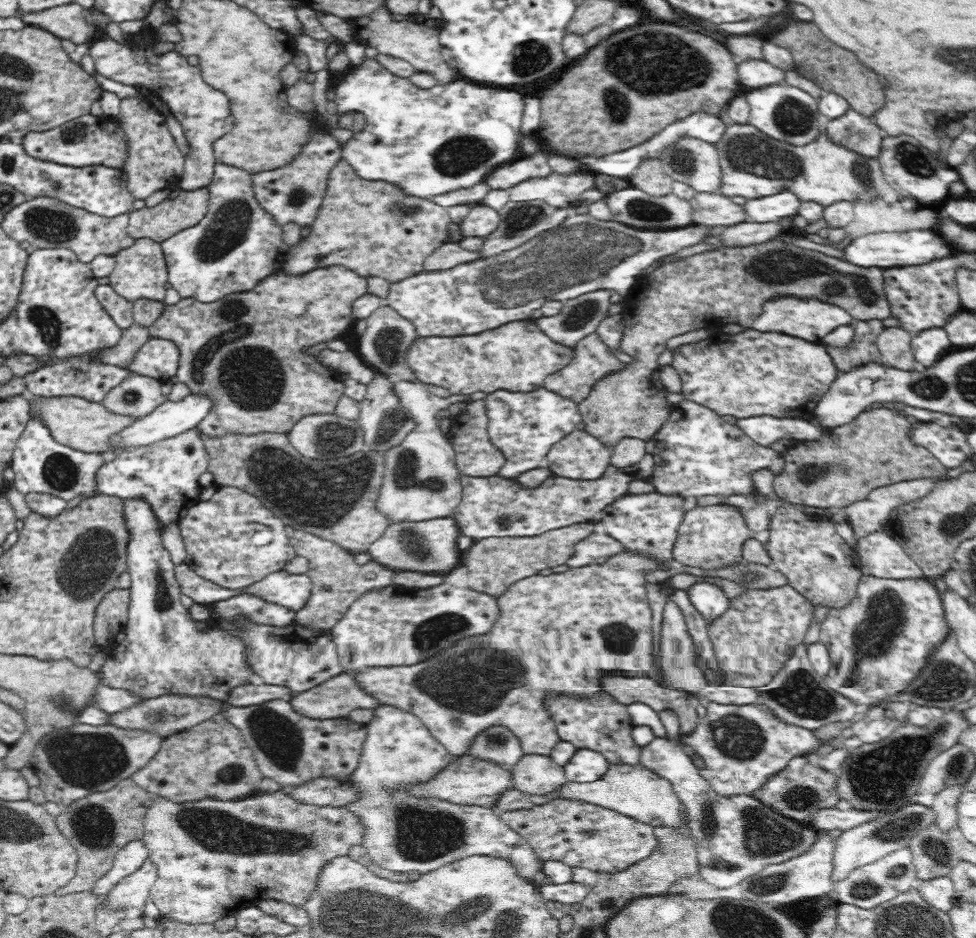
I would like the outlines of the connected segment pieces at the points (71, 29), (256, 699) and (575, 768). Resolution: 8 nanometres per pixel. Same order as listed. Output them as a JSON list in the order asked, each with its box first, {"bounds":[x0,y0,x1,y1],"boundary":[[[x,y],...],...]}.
[{"bounds":[16,4,93,44],"boundary":[[[66,4],[37,14],[24,14],[19,10],[16,17],[27,25],[46,29],[59,39],[70,40],[74,44],[88,43],[93,30],[92,25],[86,23],[85,9],[78,4]]]},{"bounds":[227,683,295,707],"boundary":[[[248,683],[244,686],[237,686],[230,693],[227,702],[232,707],[249,707],[255,704],[264,704],[271,700],[288,700],[294,696],[295,692],[288,687],[279,687],[273,684]]]},{"bounds":[563,749,609,783],"boundary":[[[577,749],[563,766],[568,782],[591,783],[604,776],[609,769],[606,757],[595,750]]]}]

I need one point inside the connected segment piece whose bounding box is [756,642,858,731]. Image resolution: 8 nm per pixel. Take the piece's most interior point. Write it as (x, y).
(798, 694)

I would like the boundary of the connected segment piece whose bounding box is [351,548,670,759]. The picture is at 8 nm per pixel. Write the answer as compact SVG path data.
M626 548L614 556L610 556L603 563L588 564L583 567L570 567L562 573L552 573L544 576L529 576L528 578L518 580L508 591L502 592L501 595L494 596L496 605L498 605L498 618L495 620L492 629L487 634L474 636L466 636L456 640L454 644L450 644L448 648L441 650L438 655L434 655L418 664L410 666L368 666L362 670L354 670L354 676L360 683L360 687L365 689L370 696L373 696L380 705L390 705L415 714L430 729L432 735L447 748L447 751L455 759L469 752L469 746L473 743L473 739L488 727L502 726L508 731L512 731L522 745L524 754L542 754L550 755L552 749L558 742L562 741L557 733L555 721L547 712L543 700L547 693L569 694L572 697L590 697L594 694L605 692L601 687L600 675L606 673L622 674L624 676L643 676L650 675L653 671L654 656L652 655L652 608L648 603L648 590L646 589L646 573L655 571L664 567L669 568L668 564L659 564L659 560L655 556L647 554L647 552L632 552Z

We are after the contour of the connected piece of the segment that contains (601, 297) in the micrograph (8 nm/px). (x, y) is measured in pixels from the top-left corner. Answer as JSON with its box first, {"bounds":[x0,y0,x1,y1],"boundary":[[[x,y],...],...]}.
{"bounds":[538,289,612,348],"boundary":[[[600,289],[563,301],[561,312],[538,318],[538,328],[555,343],[575,348],[609,316],[612,290]]]}

